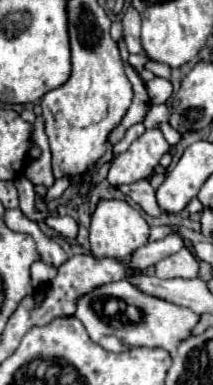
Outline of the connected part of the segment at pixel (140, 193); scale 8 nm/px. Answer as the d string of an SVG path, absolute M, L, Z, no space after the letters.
M137 182L137 184L131 184L131 186L119 186L119 190L129 196L135 204L139 204L149 216L159 216L161 214L161 208L157 204L157 198L155 198L155 190L151 188L149 182Z

